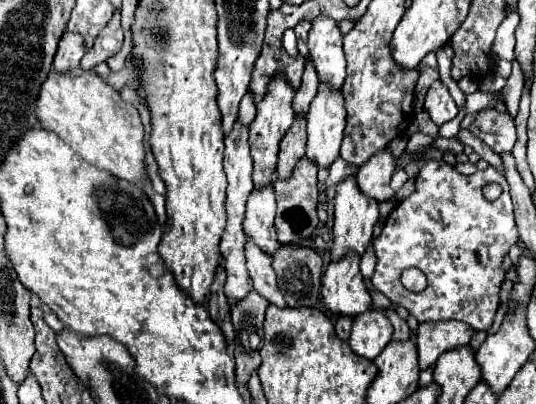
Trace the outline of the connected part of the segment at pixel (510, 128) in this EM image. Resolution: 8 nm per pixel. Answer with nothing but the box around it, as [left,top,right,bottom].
[469,109,517,153]

